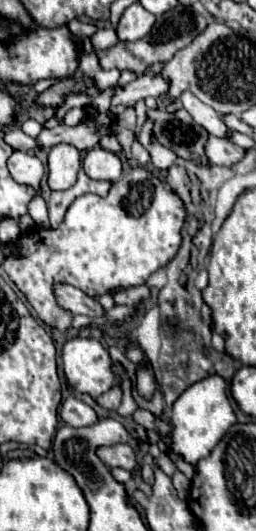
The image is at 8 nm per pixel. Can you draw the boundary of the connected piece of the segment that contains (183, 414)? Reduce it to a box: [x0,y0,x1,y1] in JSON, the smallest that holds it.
[170,375,236,465]

